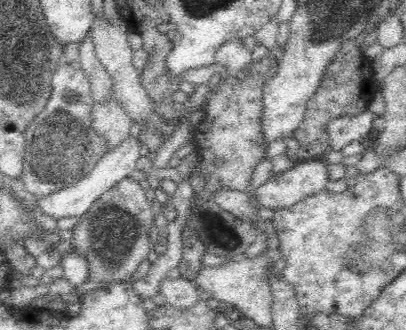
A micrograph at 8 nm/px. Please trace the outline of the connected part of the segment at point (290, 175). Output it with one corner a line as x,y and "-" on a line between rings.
324,159
302,161
300,165
284,171
282,175
270,177
258,189
252,189
252,195
256,195
260,209
266,213
270,209
272,211
290,209
292,205
320,191
326,191
328,181
330,181
328,163

